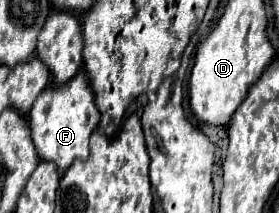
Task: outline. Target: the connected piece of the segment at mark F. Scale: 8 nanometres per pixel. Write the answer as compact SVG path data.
M77 72L65 84L51 84L49 88L45 88L45 92L37 96L29 112L29 126L35 150L41 160L45 158L55 162L59 172L65 172L65 168L69 168L75 158L85 160L85 156L89 156L89 136L97 124L99 110L95 106L93 90L85 72Z

